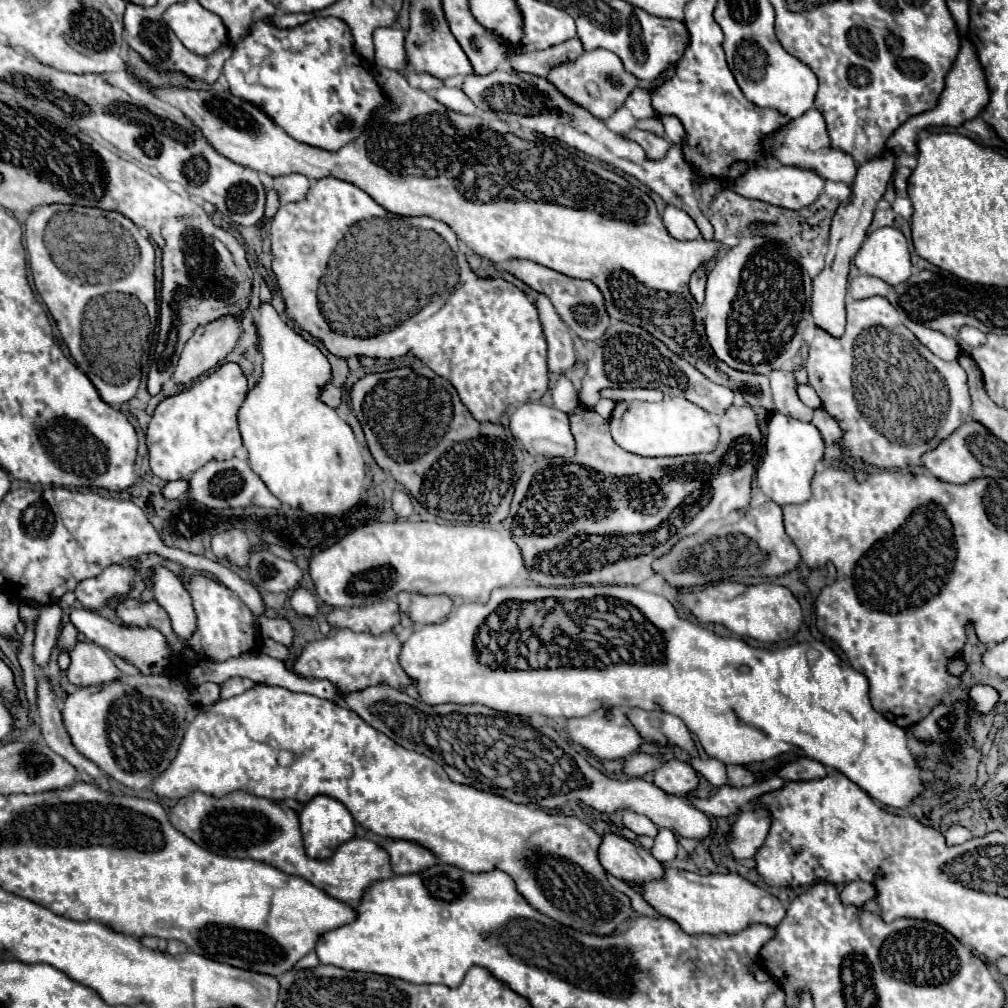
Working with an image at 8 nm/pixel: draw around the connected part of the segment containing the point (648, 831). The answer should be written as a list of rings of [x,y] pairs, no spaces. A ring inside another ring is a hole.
[[[624,810],[624,814],[622,814],[622,822],[624,822],[626,828],[630,828],[638,836],[650,836],[650,838],[654,838],[656,832],[658,832],[658,826],[650,818],[634,814],[634,812],[628,812],[628,810]]]

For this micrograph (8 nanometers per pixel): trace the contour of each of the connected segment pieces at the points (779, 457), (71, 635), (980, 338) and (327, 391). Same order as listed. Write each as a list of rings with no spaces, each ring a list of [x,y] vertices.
[[[774,410],[768,418],[764,448],[766,454],[756,470],[756,482],[760,490],[780,506],[804,504],[810,498],[810,480],[814,476],[814,468],[822,460],[826,448],[820,430],[812,422],[800,422]]]
[[[64,624],[62,634],[60,634],[58,648],[60,648],[60,650],[72,650],[74,644],[76,644],[76,628],[70,626],[70,624]]]
[[[962,326],[962,328],[960,328],[960,342],[962,342],[966,348],[980,346],[980,344],[984,344],[984,340],[986,340],[986,334],[980,332],[978,328],[972,328],[972,326]]]
[[[328,384],[322,388],[322,402],[326,402],[332,408],[340,406],[340,398],[342,398],[342,390],[334,384]]]

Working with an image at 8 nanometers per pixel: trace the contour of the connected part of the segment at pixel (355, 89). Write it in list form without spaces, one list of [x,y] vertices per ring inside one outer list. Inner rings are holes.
[[[318,16],[306,24],[296,28],[276,28],[268,22],[256,22],[246,38],[234,44],[232,56],[224,64],[224,76],[230,84],[230,92],[238,98],[244,98],[266,112],[288,136],[300,140],[302,144],[324,148],[328,152],[338,152],[344,144],[356,140],[372,120],[374,112],[390,106],[382,88],[376,84],[374,74],[368,70],[366,62],[356,56],[352,48],[352,32],[348,32],[348,24],[344,20],[336,20],[334,16]],[[250,70],[258,72],[258,80],[254,84],[246,82],[246,74]]]

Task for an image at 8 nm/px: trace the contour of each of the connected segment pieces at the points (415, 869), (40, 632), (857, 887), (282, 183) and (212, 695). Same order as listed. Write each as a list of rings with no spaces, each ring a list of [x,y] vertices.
[[[386,840],[380,846],[388,852],[394,874],[418,874],[436,864],[436,856],[428,848],[410,840]]]
[[[48,604],[40,608],[40,614],[34,622],[34,662],[38,666],[46,666],[50,652],[58,640],[58,632],[62,626],[62,608],[58,604]]]
[[[850,882],[840,892],[842,904],[852,904],[856,908],[864,906],[864,902],[868,902],[872,896],[874,896],[874,886],[866,882]]]
[[[288,174],[288,176],[274,178],[274,190],[280,198],[280,204],[302,200],[308,188],[310,188],[310,180],[302,174]]]
[[[204,682],[200,686],[196,686],[192,690],[192,696],[190,696],[190,702],[192,704],[202,704],[202,706],[210,706],[218,700],[220,696],[220,686],[214,684],[214,682]]]

